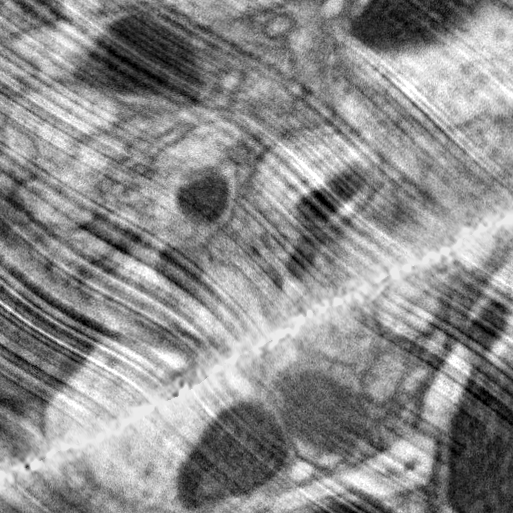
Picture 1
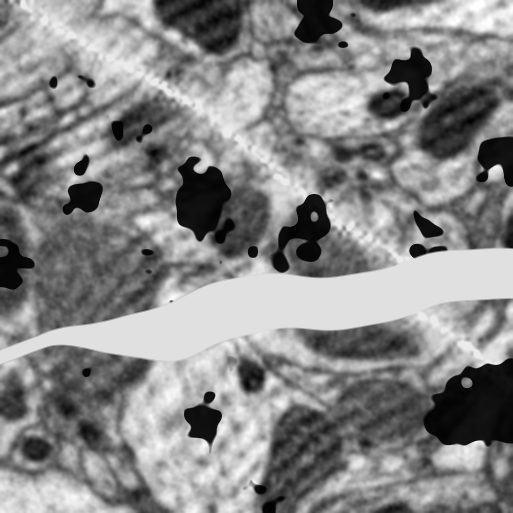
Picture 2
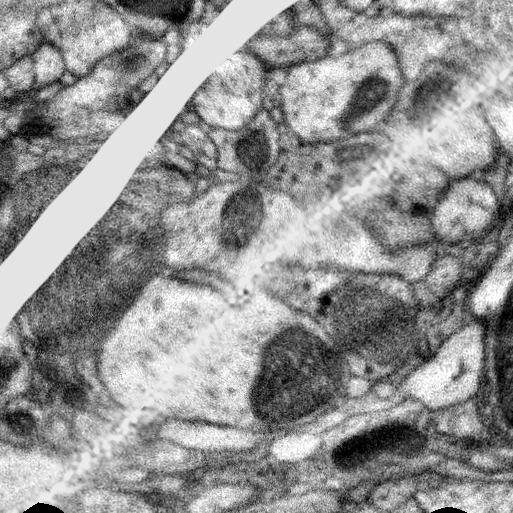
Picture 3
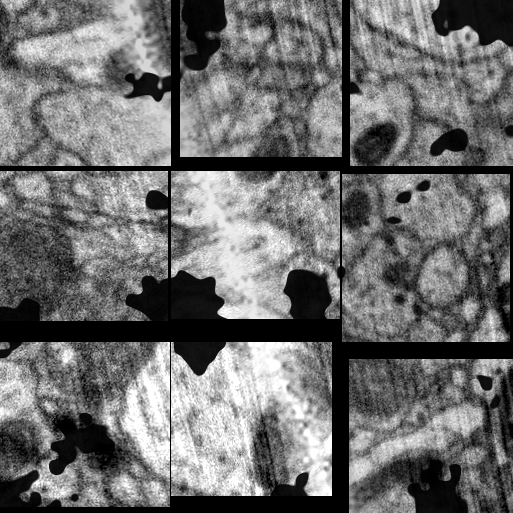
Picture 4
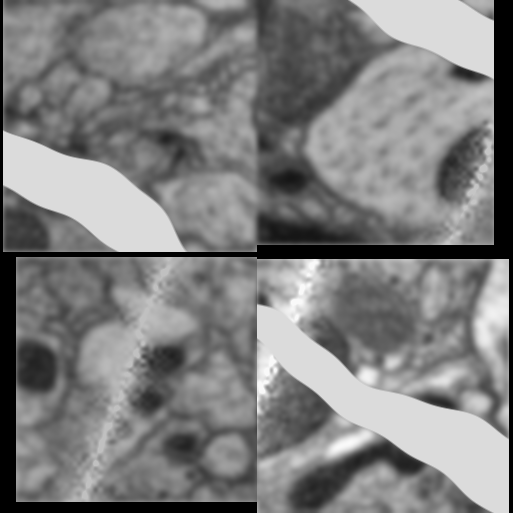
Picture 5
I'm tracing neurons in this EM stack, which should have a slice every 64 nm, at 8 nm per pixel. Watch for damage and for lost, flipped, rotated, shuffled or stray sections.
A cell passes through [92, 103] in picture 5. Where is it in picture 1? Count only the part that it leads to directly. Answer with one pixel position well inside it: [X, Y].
[19, 148]

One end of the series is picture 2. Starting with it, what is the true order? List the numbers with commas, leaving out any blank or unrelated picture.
2, 3, 1, 4, 5

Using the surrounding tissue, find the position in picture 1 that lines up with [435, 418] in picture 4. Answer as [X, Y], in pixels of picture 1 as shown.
[379, 459]

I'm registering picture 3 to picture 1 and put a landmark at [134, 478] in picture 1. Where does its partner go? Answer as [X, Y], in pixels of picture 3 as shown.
[201, 413]

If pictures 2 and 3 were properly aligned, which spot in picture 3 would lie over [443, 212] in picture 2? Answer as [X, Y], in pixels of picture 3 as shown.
[475, 175]

